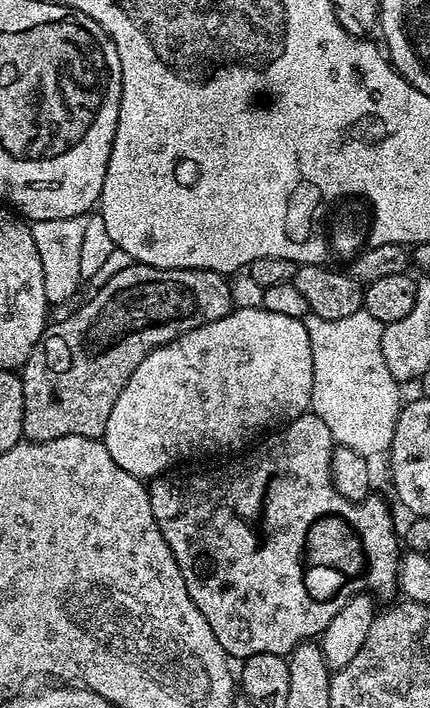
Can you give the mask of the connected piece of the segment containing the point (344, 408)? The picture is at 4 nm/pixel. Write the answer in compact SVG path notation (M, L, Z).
M363 310L346 318L318 318L311 314L303 319L310 338L310 354L314 362L311 411L330 429L333 441L341 448L375 458L389 451L394 426L400 417L401 385L390 374L386 358L382 358L384 324L370 318Z

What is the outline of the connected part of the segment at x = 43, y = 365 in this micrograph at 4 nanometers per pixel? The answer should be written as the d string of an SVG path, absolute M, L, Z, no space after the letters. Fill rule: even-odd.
M128 262L125 265L125 268L118 269L73 316L68 316L65 320L58 321L57 324L55 322L49 323L44 335L36 344L36 349L28 356L26 363L22 365L22 383L24 385L23 435L29 441L53 440L59 436L103 437L106 422L110 418L110 410L114 410L114 402L118 398L118 394L122 394L126 382L132 377L134 370L138 370L138 366L148 357L150 352L154 351L155 348L160 348L163 344L177 340L179 336L194 330L198 326L209 324L218 318L226 318L226 314L230 314L233 310L231 283L219 272L202 270L201 268L155 268L135 262Z

